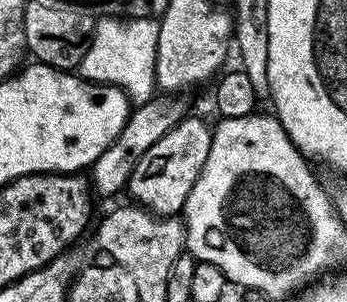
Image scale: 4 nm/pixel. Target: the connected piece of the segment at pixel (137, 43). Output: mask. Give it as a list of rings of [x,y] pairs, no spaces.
[[[104,16],[96,24],[95,34],[85,59],[79,64],[78,72],[88,81],[104,85],[117,85],[130,90],[130,85],[139,93],[153,89],[155,80],[155,52],[157,51],[158,24],[151,17],[129,18]]]

